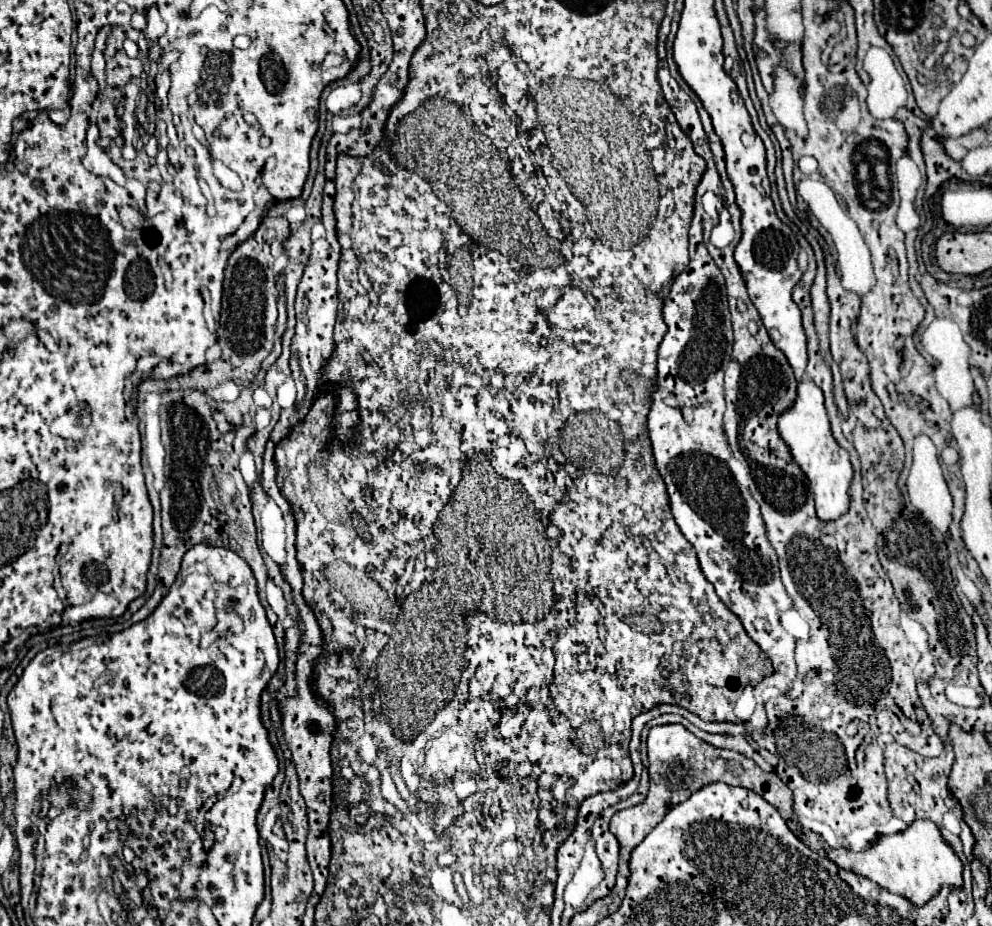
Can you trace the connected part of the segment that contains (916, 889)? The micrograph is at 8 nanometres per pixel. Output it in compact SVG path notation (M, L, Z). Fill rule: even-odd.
M924 819L914 821L908 829L894 835L880 835L868 849L852 851L852 849L830 849L832 853L824 853L830 861L840 865L842 869L860 873L880 887L890 889L892 893L906 895L914 905L924 905L930 901L940 885L960 887L962 885L962 861L954 855L954 851L944 843L938 827Z

